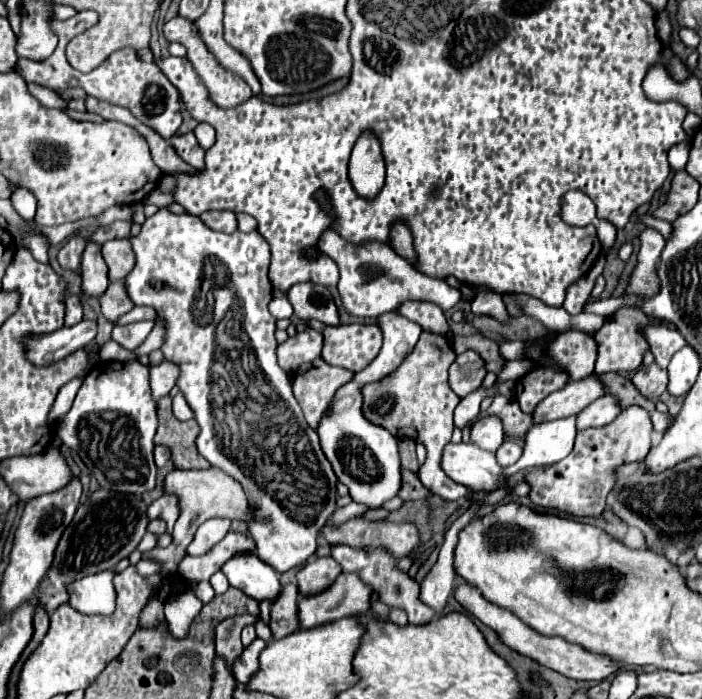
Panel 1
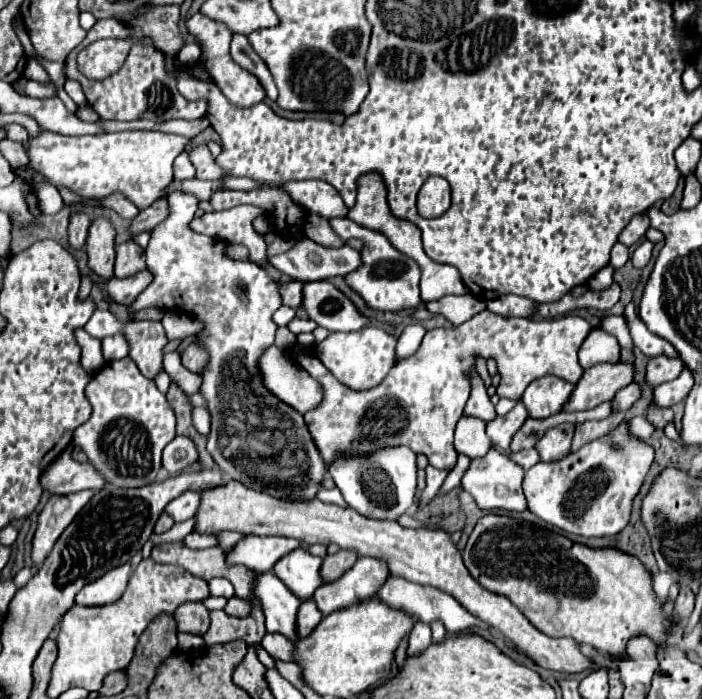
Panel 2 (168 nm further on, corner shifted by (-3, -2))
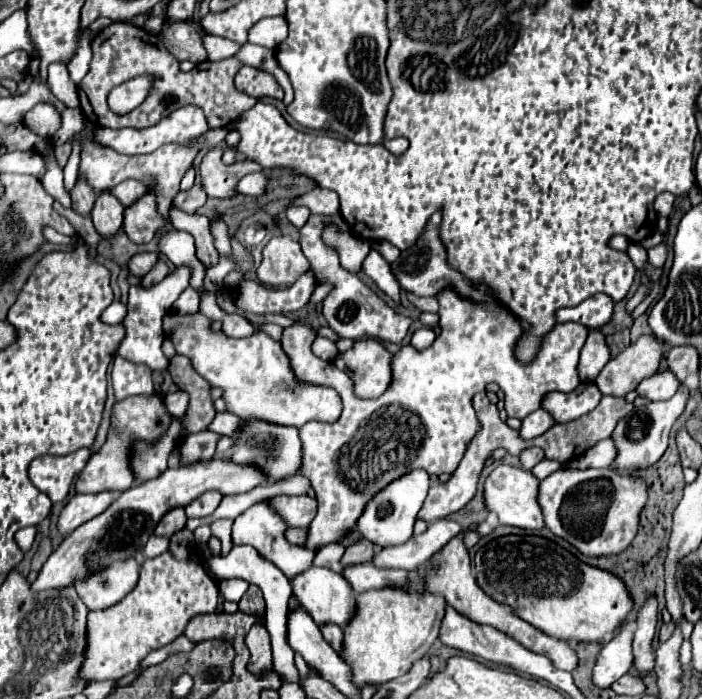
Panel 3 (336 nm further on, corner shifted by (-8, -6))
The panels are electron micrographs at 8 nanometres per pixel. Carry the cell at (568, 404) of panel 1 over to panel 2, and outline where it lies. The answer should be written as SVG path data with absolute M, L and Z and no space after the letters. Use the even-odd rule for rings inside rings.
M601 362L585 370L581 380L577 382L571 400L565 406L565 412L591 410L601 402L613 400L617 390L629 386L635 376L635 364L627 362Z

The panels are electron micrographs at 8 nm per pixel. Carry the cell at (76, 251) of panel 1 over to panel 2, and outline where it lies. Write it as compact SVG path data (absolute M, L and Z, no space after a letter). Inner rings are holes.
M73 212L69 220L69 244L73 250L79 250L85 246L87 230L89 230L89 216L85 212Z

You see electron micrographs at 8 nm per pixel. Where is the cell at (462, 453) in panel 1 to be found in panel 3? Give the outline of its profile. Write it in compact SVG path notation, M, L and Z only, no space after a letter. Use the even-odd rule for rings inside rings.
M500 464L490 472L490 476L484 482L484 504L490 512L498 514L500 524L518 526L526 530L540 530L544 528L544 520L542 510L536 502L536 492L538 492L538 478L534 478L532 472Z

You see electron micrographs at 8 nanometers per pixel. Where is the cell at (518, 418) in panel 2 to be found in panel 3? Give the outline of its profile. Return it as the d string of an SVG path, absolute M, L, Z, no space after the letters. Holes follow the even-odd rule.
M536 410L534 414L528 414L522 420L522 426L520 426L518 434L524 440L532 440L532 438L540 436L542 432L546 432L552 424L554 424L554 420L552 420L552 416L546 410Z

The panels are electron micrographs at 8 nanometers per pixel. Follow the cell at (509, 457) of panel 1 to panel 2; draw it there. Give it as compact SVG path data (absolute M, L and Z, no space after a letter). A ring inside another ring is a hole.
M521 450L517 454L509 456L513 462L517 462L519 466L523 466L523 470L529 470L531 466L535 466L539 462L539 452L537 450Z

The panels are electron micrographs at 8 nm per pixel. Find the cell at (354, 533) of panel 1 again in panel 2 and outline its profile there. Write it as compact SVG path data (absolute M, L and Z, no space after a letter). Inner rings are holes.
M227 482L221 490L209 490L209 494L201 494L201 506L197 512L197 528L201 534L215 534L223 530L235 530L243 534L255 536L289 536L309 544L339 544L341 548L353 548L359 556L375 556L389 564L393 574L401 574L417 584L435 586L447 594L451 594L461 606L465 606L473 616L481 618L485 624L501 632L509 642L513 642L521 652L535 660L535 664L561 672L573 674L587 670L591 662L581 654L579 646L573 638L549 638L539 632L517 606L513 606L505 596L497 596L481 588L469 574L463 564L463 558L451 540L451 536L443 530L409 530L399 526L397 522L377 522L369 518L361 518L353 508L339 508L333 504L325 504L317 498L313 500L279 500L269 496L267 492L245 488L239 482Z

